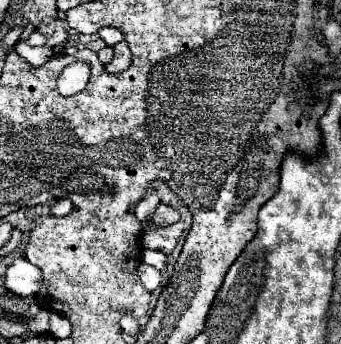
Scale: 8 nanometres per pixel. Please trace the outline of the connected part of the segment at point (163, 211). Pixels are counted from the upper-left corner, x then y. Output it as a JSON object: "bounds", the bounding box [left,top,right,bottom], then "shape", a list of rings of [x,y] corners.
{"bounds":[152,204,180,226],"shape":[[[160,204],[158,210],[154,212],[152,220],[154,220],[156,224],[160,224],[160,226],[168,226],[168,224],[174,224],[174,222],[180,220],[180,212],[174,210],[172,206],[164,206],[164,204]]]}

